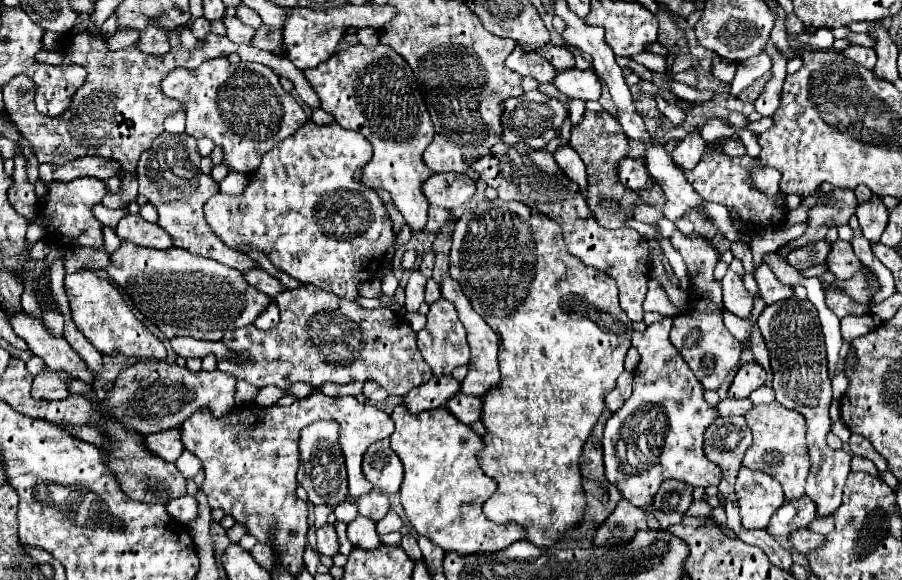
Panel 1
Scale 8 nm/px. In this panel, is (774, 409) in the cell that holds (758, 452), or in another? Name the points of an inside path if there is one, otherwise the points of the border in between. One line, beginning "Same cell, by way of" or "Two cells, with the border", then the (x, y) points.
Same cell, by way of (768, 430)

